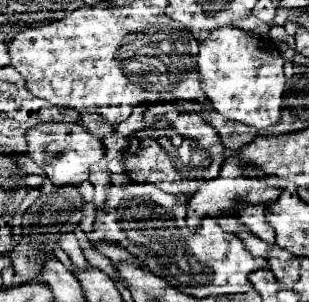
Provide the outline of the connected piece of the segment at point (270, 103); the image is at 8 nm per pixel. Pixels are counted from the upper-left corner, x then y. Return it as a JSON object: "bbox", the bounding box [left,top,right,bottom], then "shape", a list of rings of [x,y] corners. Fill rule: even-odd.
{"bbox":[198,26,284,128],"shape":[[[222,26],[210,32],[210,36],[200,42],[198,50],[198,74],[200,86],[212,108],[228,120],[236,120],[254,128],[268,128],[278,124],[282,96],[284,96],[284,58],[273,41],[263,41],[234,26]]]}

